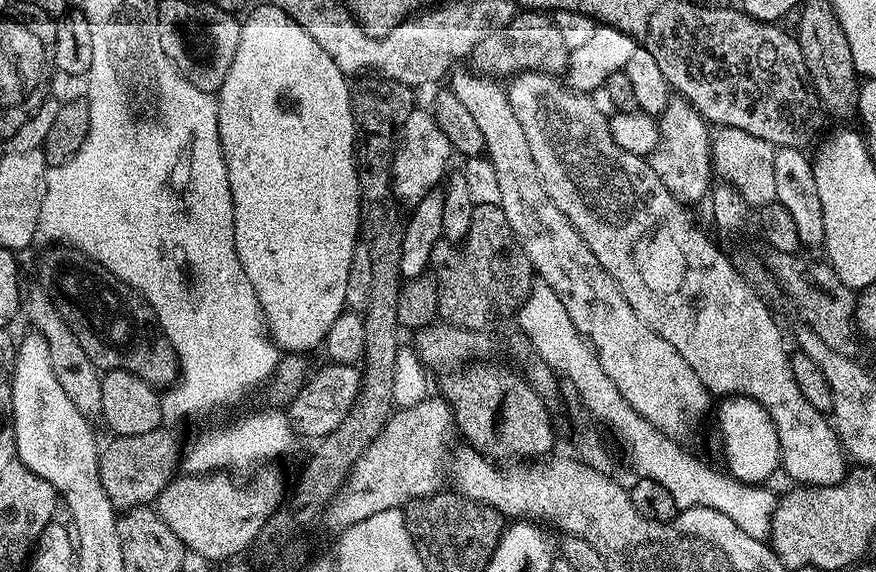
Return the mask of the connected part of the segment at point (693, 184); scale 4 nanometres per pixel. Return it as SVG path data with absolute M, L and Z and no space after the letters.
M672 98L664 107L664 111L660 113L658 123L660 140L650 155L654 174L658 174L658 178L662 178L664 185L681 202L700 200L703 196L705 199L714 184L714 169L711 165L712 142L708 121L703 116L698 115L687 100Z

